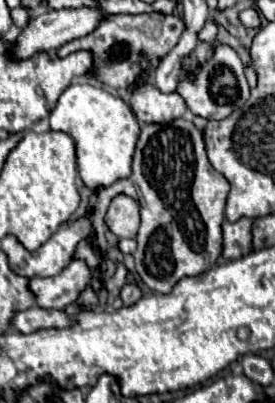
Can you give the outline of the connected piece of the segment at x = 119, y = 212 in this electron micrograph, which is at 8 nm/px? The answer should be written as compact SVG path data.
M117 195L109 203L105 225L111 229L111 233L119 239L135 237L139 229L139 205L135 199L127 195Z

